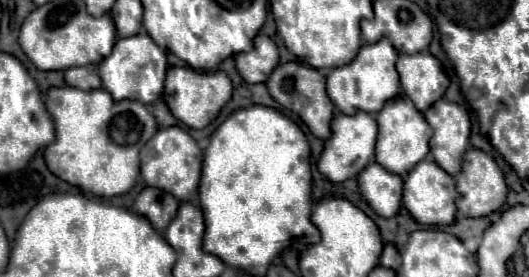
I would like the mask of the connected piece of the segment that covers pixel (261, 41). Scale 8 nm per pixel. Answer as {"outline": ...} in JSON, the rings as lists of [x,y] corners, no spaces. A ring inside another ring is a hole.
{"outline":[[[259,34],[255,38],[253,50],[237,54],[235,64],[245,82],[249,82],[249,84],[265,82],[267,76],[273,72],[273,68],[279,64],[277,44],[269,36]]]}

